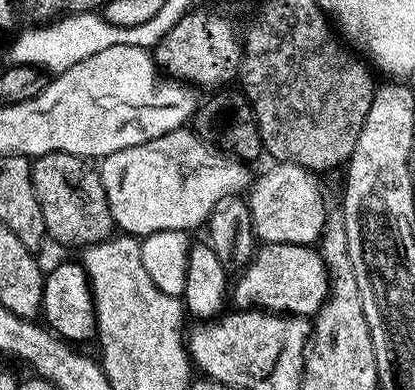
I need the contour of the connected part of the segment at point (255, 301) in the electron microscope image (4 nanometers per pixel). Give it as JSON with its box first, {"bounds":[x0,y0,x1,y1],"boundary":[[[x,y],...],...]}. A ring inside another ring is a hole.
{"bounds":[229,242,329,316],"boundary":[[[264,242],[256,249],[251,261],[238,271],[239,279],[234,279],[229,290],[229,298],[235,310],[266,310],[272,314],[288,316],[314,316],[319,313],[327,301],[329,293],[329,275],[323,255],[318,249],[301,244],[273,244]]]}

